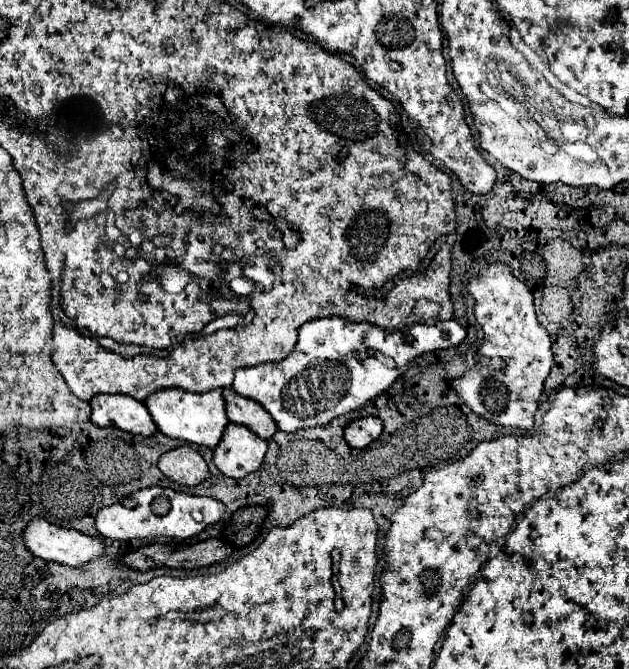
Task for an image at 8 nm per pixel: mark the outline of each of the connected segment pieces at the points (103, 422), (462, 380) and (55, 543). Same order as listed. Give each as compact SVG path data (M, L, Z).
M94 395L90 401L90 421L98 427L118 427L126 433L150 437L156 433L156 425L144 403L130 395Z
M502 261L490 263L468 281L468 295L476 301L476 321L486 329L476 365L454 379L458 397L480 417L502 427L534 427L534 413L544 389L544 381L554 365L550 335L538 323L530 289L514 277L512 267Z
M34 517L24 527L22 539L32 555L70 567L80 567L104 553L102 539L92 539L80 531L48 523L42 517Z

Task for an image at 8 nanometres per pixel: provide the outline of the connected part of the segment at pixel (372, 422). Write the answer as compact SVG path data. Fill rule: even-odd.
M368 415L368 417L360 417L348 423L344 429L344 439L350 447L362 449L370 445L374 439L378 439L380 433L382 433L382 421L378 417Z

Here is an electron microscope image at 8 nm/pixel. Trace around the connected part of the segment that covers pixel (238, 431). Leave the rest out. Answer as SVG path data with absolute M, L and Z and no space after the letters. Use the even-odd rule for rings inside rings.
M228 423L224 439L214 449L214 465L232 479L242 479L262 465L268 445L242 425Z

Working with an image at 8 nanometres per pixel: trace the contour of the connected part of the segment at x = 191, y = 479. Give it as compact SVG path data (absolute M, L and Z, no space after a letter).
M184 445L166 451L158 459L158 469L172 481L182 483L182 485L198 485L208 477L208 467L202 455Z

